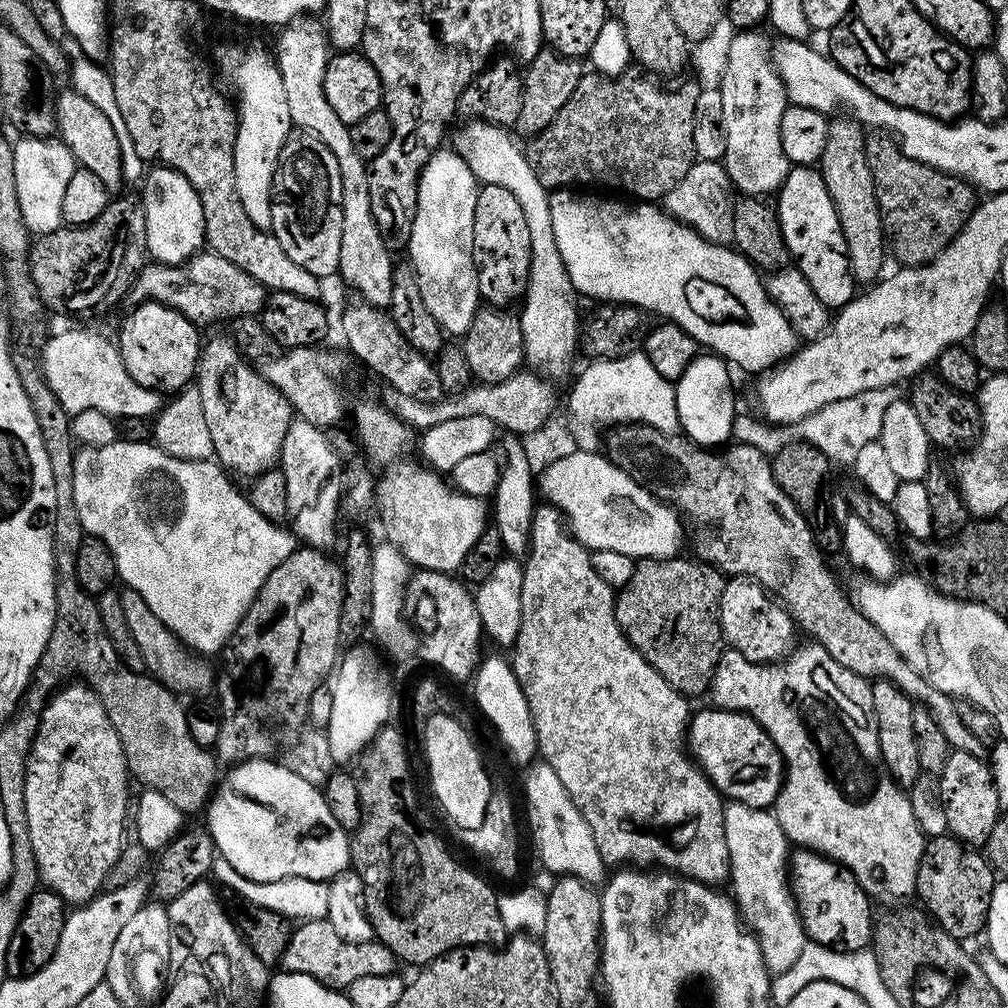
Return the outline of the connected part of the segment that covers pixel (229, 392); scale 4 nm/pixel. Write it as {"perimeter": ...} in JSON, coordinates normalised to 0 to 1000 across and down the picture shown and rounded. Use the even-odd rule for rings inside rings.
{"perimeter":[[[225,332],[214,333],[211,337],[203,336],[196,350],[192,384],[196,386],[200,395],[200,411],[204,413],[204,423],[208,425],[213,455],[227,469],[235,468],[238,472],[254,474],[259,468],[275,463],[281,436],[286,424],[292,418],[292,408],[288,399],[273,383],[262,377],[253,364],[245,365],[245,363],[250,364],[243,360]]]}

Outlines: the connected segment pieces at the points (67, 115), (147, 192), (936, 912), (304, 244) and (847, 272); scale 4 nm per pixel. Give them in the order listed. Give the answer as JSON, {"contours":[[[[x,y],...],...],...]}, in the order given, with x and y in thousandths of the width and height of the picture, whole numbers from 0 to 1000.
{"contours":[[[[71,85],[65,87],[64,91],[57,93],[56,99],[54,95],[56,131],[60,142],[67,146],[78,166],[89,169],[89,173],[94,173],[100,179],[101,185],[105,185],[109,192],[118,191],[122,188],[119,186],[124,185],[125,178],[122,173],[117,137],[110,125],[109,117],[105,117],[101,109]]],[[[152,164],[144,172],[139,199],[145,216],[146,253],[159,262],[182,262],[203,241],[203,212],[195,189],[175,169]]],[[[926,829],[917,838],[917,846],[911,859],[908,888],[913,889],[916,904],[935,922],[948,933],[959,934],[959,929],[967,925],[975,926],[978,921],[980,904],[982,903],[982,887],[986,883],[989,866],[986,864],[979,848],[967,840],[961,839],[947,829]]],[[[291,130],[278,150],[278,156],[274,162],[274,171],[270,175],[270,224],[268,230],[269,233],[276,236],[280,248],[284,248],[284,256],[288,256],[288,260],[296,260],[296,264],[300,264],[300,268],[308,268],[308,272],[312,272],[314,276],[332,275],[336,271],[335,252],[339,249],[339,177],[331,153],[327,153],[327,149],[315,136],[309,135],[306,131]]],[[[783,166],[782,176],[769,195],[768,205],[774,217],[776,236],[782,245],[783,255],[788,259],[788,265],[798,273],[800,280],[804,280],[804,288],[812,292],[821,307],[838,306],[850,293],[851,282],[845,277],[839,236],[835,236],[835,224],[831,220],[823,188],[819,188],[819,181],[813,166]]]]}

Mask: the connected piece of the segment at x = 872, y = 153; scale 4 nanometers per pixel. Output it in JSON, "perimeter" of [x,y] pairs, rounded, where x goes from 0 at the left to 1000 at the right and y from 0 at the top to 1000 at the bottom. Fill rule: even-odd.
{"perimeter":[[[876,129],[862,130],[857,140],[863,173],[867,173],[879,242],[884,253],[885,250],[889,253],[888,261],[898,266],[923,261],[956,226],[956,219],[968,207],[969,188],[959,179],[903,157]]]}

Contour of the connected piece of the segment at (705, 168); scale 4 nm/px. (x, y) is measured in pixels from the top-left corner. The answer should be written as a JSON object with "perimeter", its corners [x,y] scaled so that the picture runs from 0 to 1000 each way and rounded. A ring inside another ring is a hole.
{"perimeter":[[[691,159],[681,171],[681,175],[673,181],[673,185],[669,185],[657,200],[664,213],[676,221],[689,226],[699,238],[708,239],[710,242],[719,242],[725,239],[728,188],[715,160]]]}

